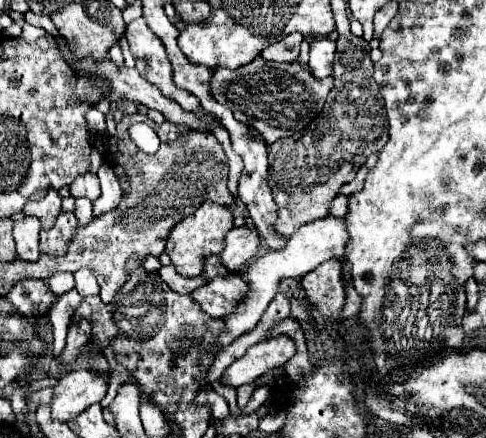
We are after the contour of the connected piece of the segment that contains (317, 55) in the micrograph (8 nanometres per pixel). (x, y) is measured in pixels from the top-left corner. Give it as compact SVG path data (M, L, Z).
M313 38L311 40L309 68L317 78L331 76L331 72L333 72L333 54L335 54L333 40L329 40L329 38Z

